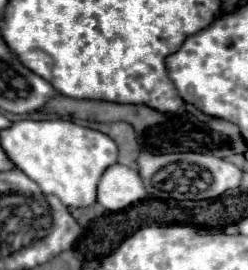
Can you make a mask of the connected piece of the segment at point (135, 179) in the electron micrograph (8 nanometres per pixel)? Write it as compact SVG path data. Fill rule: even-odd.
M115 163L103 173L99 181L97 203L109 211L119 211L141 201L145 195L147 191L139 179L139 173L131 167Z

